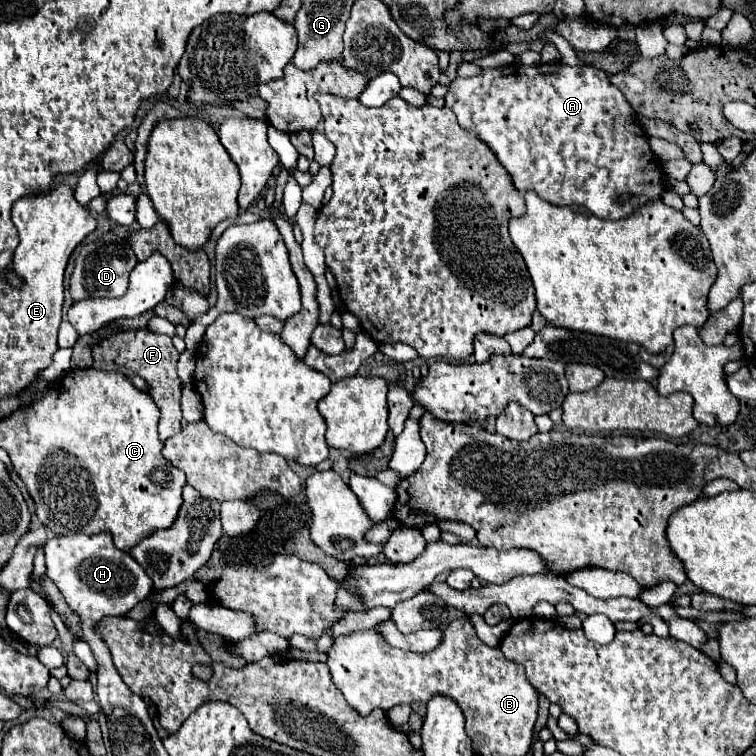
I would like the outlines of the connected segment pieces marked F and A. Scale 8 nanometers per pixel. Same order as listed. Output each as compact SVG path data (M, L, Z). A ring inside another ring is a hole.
M136 329L136 331L120 331L114 333L110 337L106 337L104 341L100 341L94 351L92 351L94 359L106 359L106 361L114 361L122 367L132 369L136 375L140 375L142 379L148 381L150 395L154 399L154 403L160 407L160 425L158 425L158 433L160 439L166 441L172 435L176 435L180 431L180 421L182 421L182 409L180 409L180 399L182 399L182 381L178 379L178 357L180 353L174 349L172 339L166 335L156 335L150 333L148 329Z
M514 63L514 65L502 67L502 69L484 69L484 73L482 73L482 75L476 75L476 77L466 77L466 79L456 77L456 79L450 83L450 89L448 89L448 93L446 93L444 99L446 99L446 107L450 107L450 109L456 113L458 123L460 123L464 129L476 133L482 141L488 143L488 147L496 153L498 161L500 161L500 163L506 167L506 171L510 173L510 177L512 177L512 181L514 181L514 187L516 187L518 191L528 191L528 189L532 189L532 191L536 191L544 201L548 201L548 203L552 203L552 205L560 205L560 207L564 207L564 205L582 205L582 207L590 209L596 217L614 221L614 219L622 219L622 217L630 215L630 213L634 211L634 207L638 205L638 199L640 199L640 203L642 203L642 201L648 201L648 199L660 199L662 191L666 189L664 173L662 173L662 169L656 165L656 157L654 157L654 153L650 151L648 139L644 137L642 129L640 129L640 127L636 125L636 121L634 121L634 111L632 111L630 103L626 101L626 97L622 95L622 91L608 81L608 75L606 75L604 71L600 71L600 69L596 69L596 67L568 67L568 65L564 65L564 63L542 63L542 65L524 67L524 65ZM628 191L634 193L634 195L638 195L638 197L636 197L632 203L628 203L628 205L618 205L618 203L616 203L618 195L620 195L620 193L628 193Z

